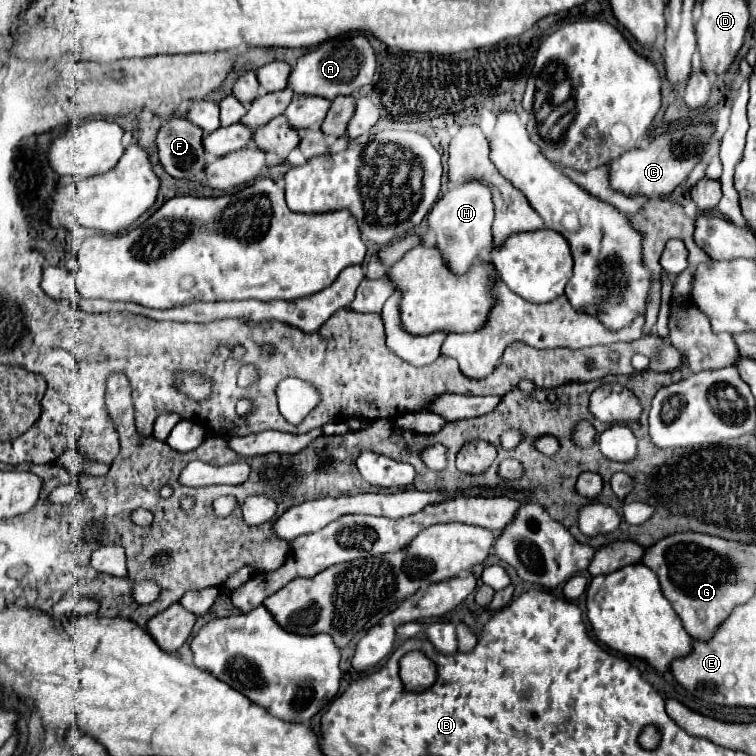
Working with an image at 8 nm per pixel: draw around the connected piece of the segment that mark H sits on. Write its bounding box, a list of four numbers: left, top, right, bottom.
[427,180,493,276]

